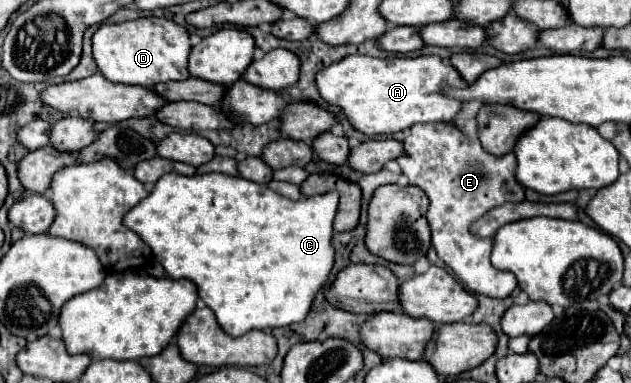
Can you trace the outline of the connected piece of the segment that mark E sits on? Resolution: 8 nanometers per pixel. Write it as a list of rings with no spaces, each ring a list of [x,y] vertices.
[[[472,117],[448,123],[412,125],[404,139],[404,155],[396,161],[400,163],[410,185],[422,187],[430,199],[428,223],[438,257],[470,291],[488,297],[508,297],[518,285],[514,273],[506,273],[490,265],[494,239],[474,237],[470,233],[470,225],[502,203],[524,199],[526,189],[514,177],[514,153],[506,153],[502,157],[486,153],[478,141],[478,123]]]

